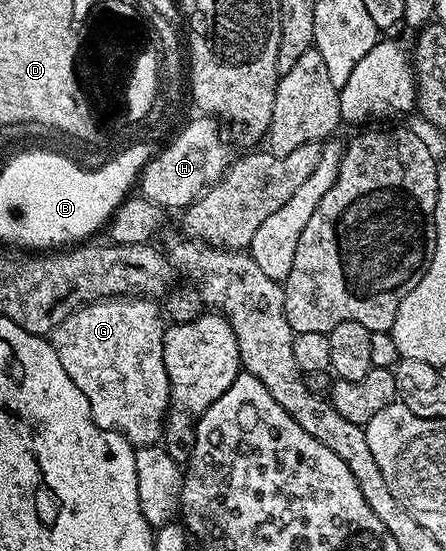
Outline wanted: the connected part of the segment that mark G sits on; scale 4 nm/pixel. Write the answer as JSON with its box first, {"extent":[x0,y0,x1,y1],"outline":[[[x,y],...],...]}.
{"extent":[50,295,170,447],"outline":[[[133,295],[91,301],[89,305],[62,319],[62,323],[54,325],[50,334],[52,346],[66,371],[66,377],[74,379],[78,391],[86,395],[86,403],[90,403],[90,415],[94,423],[122,434],[133,447],[157,444],[164,432],[164,419],[168,416],[170,399],[170,383],[166,375],[166,363],[162,359],[165,328],[161,306],[155,300]]]}

